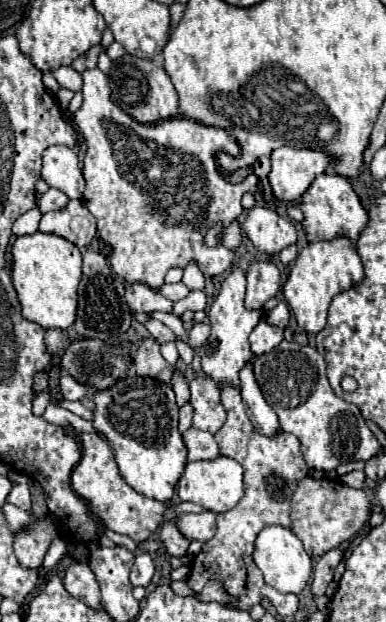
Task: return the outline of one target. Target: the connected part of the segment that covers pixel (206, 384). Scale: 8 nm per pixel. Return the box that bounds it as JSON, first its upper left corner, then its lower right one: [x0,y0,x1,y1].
[189,375,225,433]

